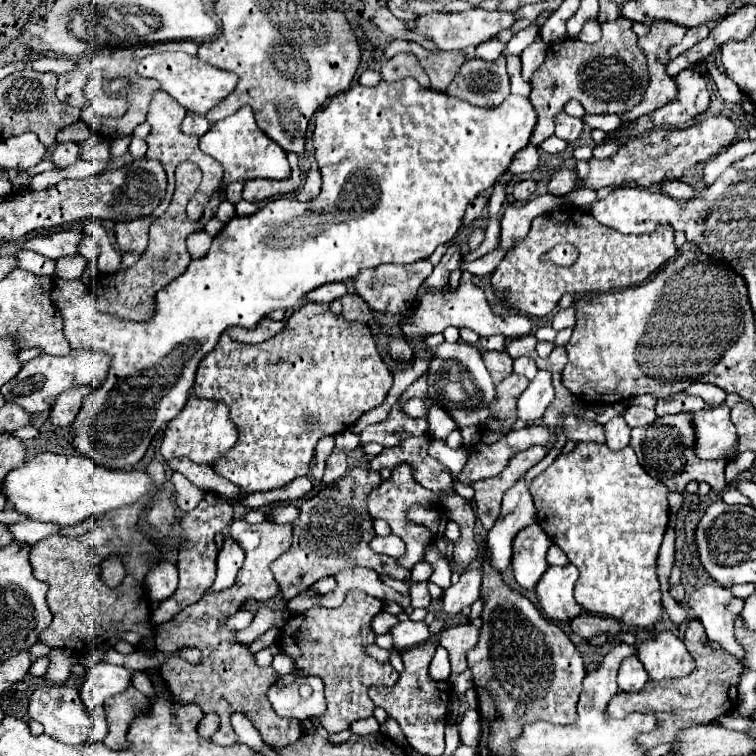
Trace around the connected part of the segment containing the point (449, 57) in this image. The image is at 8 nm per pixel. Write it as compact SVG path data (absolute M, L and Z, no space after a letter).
M402 40L397 41L401 43L400 52L413 53L419 58L421 66L425 68L425 72L431 78L431 90L437 90L437 92L445 92L447 90L447 86L455 78L457 70L465 62L465 54L461 51L432 53L419 47L417 43Z

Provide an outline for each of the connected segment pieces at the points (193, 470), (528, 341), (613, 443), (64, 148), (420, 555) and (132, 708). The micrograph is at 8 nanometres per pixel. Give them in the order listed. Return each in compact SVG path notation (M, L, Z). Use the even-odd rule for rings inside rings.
M179 458L179 460L169 460L167 462L169 468L173 472L181 472L185 474L195 486L199 486L201 490L207 490L207 492L215 492L227 500L237 500L237 496L241 494L241 490L231 484L227 478L219 476L211 466L201 466L201 464L195 464L187 458Z
M529 334L529 336L523 336L523 338L515 338L515 340L511 340L511 342L507 344L505 350L507 350L507 354L509 354L513 360L519 358L519 356L529 356L529 358L535 360L535 363L540 370L545 370L545 368L543 368L545 359L537 356L537 352L535 352L535 344L537 344L535 336Z
M623 416L611 418L607 424L603 424L603 430L605 430L605 444L611 450L621 450L621 448L625 448L629 444L631 428L627 426Z
M63 142L63 144L57 144L53 154L51 154L51 160L65 168L65 166L71 166L79 160L79 144L77 142Z
M399 464L399 466L395 466L391 478L389 478L389 480L383 480L375 490L369 492L369 496L367 496L369 514L371 514L373 518L383 518L383 520L389 524L391 532L397 534L397 536L407 544L407 552L405 552L401 558L397 558L397 564L401 564L403 568L411 570L417 562L421 562L421 560L425 558L425 548L433 542L433 532L431 532L427 526L415 524L415 522L411 522L411 520L407 518L409 508L411 508L413 504L419 504L419 506L423 506L423 508L431 508L431 506L433 506L433 500L435 500L435 508L441 508L441 506L439 506L441 500L443 500L445 496L451 496L451 494L455 494L455 480L451 480L451 486L445 488L443 492L431 492L431 490L427 490L427 488L423 488L423 486L417 484L417 480L413 478L413 472L411 472L411 466L409 466L409 464Z
M129 686L125 692L111 696L105 700L105 714L107 714L107 724L109 724L109 734L105 736L103 744L111 750L127 750L129 740L127 732L131 722L145 714L149 710L149 700Z

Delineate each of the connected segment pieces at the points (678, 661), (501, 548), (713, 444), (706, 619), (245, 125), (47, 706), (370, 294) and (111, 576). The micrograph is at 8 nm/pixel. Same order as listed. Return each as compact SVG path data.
M661 632L653 640L637 646L637 658L643 662L651 680L681 678L693 672L695 660L685 644L671 632Z
M519 480L513 488L509 488L503 496L503 508L501 508L501 516L495 522L495 526L489 530L487 534L487 548L491 550L489 554L489 564L493 566L493 570L497 572L505 572L511 566L511 556L513 556L513 540L519 534L519 530L523 530L525 526L531 526L535 522L535 506L533 506L533 498L529 494L529 490L525 488L523 480Z
M721 404L719 408L703 408L693 412L695 432L697 432L697 456L705 454L725 454L737 442L735 426L729 418L729 406Z
M699 586L687 600L691 612L703 622L705 632L711 640L719 642L733 656L743 656L743 648L735 642L733 620L735 614L727 608L733 600L733 592L723 586Z
M251 106L239 108L233 116L215 122L205 136L199 140L201 152L213 156L225 168L223 184L229 182L245 182L253 178L271 178L271 180L285 180L291 174L287 154L279 144L275 144L269 136L265 136L253 118Z
M71 684L39 686L29 696L29 716L31 720L37 720L43 724L45 734L65 744L83 744L91 734L91 720L87 716L87 708L83 708L79 686L71 686Z
M419 260L413 264L381 264L377 268L365 270L355 278L355 288L357 294L377 312L391 312L391 314L401 314L409 316L413 312L415 296L421 286L421 282L433 272L433 264L429 260Z
M111 558L111 560L103 562L103 578L105 578L105 582L111 588L115 588L121 582L121 578L123 578L123 564L119 562L119 558Z

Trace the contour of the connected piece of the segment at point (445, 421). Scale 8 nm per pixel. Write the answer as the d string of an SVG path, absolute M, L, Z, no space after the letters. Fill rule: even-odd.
M431 404L429 408L429 414L427 414L427 422L429 422L429 430L427 434L431 438L439 438L439 440L445 440L451 430L455 430L455 422L451 420L451 416L447 416L447 412L443 412L443 408L439 408L437 404Z

